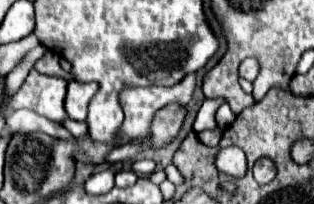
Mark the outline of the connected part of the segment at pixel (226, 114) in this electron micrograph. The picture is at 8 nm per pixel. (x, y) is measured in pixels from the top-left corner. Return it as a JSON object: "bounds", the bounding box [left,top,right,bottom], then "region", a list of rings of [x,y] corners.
{"bounds":[216,102,236,126],"region":[[[224,102],[220,108],[218,108],[218,112],[216,112],[216,122],[220,124],[220,126],[230,126],[232,122],[236,120],[236,114],[230,110],[230,106]]]}

